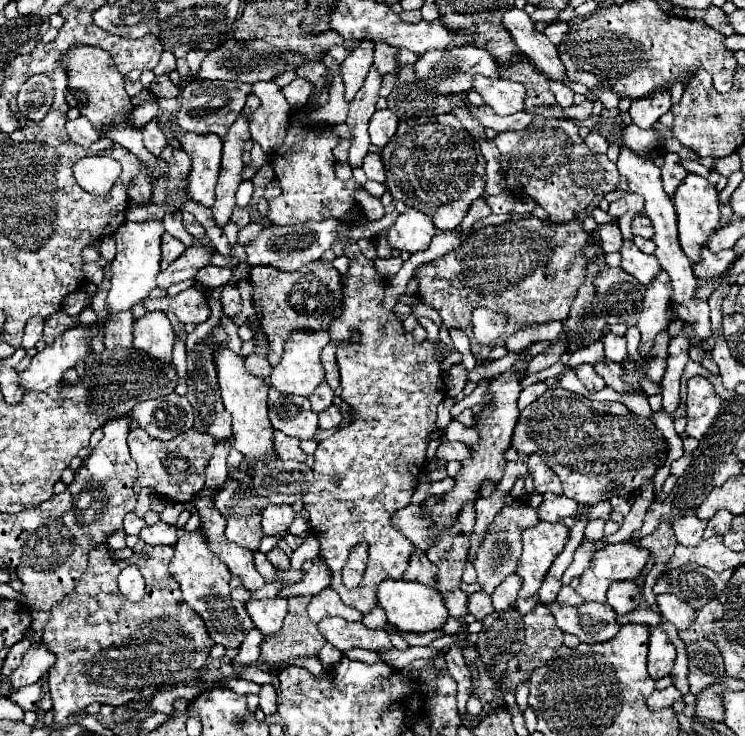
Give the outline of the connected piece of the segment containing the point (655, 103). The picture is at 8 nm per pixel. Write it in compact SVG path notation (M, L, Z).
M662 89L658 93L652 93L650 97L632 101L630 107L630 117L632 121L642 127L642 129L650 129L652 123L656 123L664 113L668 113L672 107L672 99L670 99L670 91Z

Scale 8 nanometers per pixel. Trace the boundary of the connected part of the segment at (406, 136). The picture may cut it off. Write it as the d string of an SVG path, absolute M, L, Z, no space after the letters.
M400 121L396 135L380 155L388 175L386 187L392 197L430 215L440 231L456 229L472 201L484 195L486 161L466 129L454 129L438 121Z

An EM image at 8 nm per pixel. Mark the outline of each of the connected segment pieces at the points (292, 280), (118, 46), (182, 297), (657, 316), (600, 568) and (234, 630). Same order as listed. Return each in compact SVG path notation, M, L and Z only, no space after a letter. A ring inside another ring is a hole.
M314 261L292 273L274 267L252 267L250 283L254 287L254 307L260 329L270 345L270 365L280 361L286 337L294 329L328 329L330 321L342 313L342 277L332 263Z
M112 35L112 39L114 41L110 43L110 49L106 51L112 55L118 71L123 76L130 73L132 69L140 69L140 71L154 69L164 51L162 43L154 35L142 39L126 39L126 37Z
M186 289L182 293L178 293L176 297L158 297L158 299L146 299L144 301L148 311L172 311L176 313L180 323L192 323L192 325L200 325L204 321L210 319L210 307L206 301L206 295L200 289Z
M660 271L650 285L646 285L644 293L644 311L638 319L638 329L642 333L640 349L646 351L652 347L654 337L666 329L668 325L668 309L670 309L670 277L666 271Z
M632 541L606 545L596 551L588 569L580 577L578 593L586 603L606 601L606 591L614 581L636 579L646 567L650 551L644 547L636 547Z
M202 529L186 531L182 537L178 537L178 541L174 545L174 557L170 561L170 573L178 581L184 601L204 619L208 635L216 643L224 645L226 649L240 647L242 639L254 627L254 623L252 623L244 603L240 603L232 597L216 597L216 593L230 591L228 581L230 581L232 573L226 569L226 565L214 553L210 553L210 547L206 545Z

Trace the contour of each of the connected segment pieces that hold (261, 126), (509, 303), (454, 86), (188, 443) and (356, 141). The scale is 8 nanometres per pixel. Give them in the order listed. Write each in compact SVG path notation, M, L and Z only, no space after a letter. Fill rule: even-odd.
M258 81L252 87L262 105L250 117L250 135L252 141L256 141L262 151L270 155L286 137L286 129L290 125L290 105L276 83Z
M528 217L518 221L510 219L502 225L488 225L484 229L478 229L474 235L470 235L468 243L464 243L456 251L450 251L440 259L420 265L416 271L420 277L418 295L422 297L424 303L428 303L440 315L448 315L448 319L442 321L448 330L458 327L468 336L473 334L470 315L476 307L486 307L486 309L506 313L510 319L507 330L492 344L492 346L501 346L510 335L522 329L524 325L562 321L568 317L568 311L578 293L578 287L586 277L588 257L584 255L584 247L590 241L596 241L596 237L582 229L582 223L578 217L574 217L574 221L568 221L568 223L552 223L552 221ZM528 267L536 267L536 271L530 273Z
M464 45L464 47L450 47L450 49L430 49L420 55L420 59L414 63L414 73L418 79L430 83L430 87L438 89L442 95L448 93L468 93L472 89L474 75L484 77L500 77L502 63L492 57L486 49L480 49L476 45Z
M144 429L130 431L128 447L132 459L138 465L138 479L134 491L138 493L142 487L150 487L158 495L164 495L170 501L178 501L178 503L192 501L204 487L202 473L206 469L206 461L210 461L212 457L214 445L216 445L214 437L210 437L208 433L200 433L196 429L190 429L170 441L150 439Z
M370 67L370 73L366 75L366 81L362 89L356 93L354 101L350 101L350 113L346 117L346 125L350 129L350 155L348 163L352 167L360 167L362 159L368 153L370 137L368 137L368 121L376 113L376 101L380 99L380 87L382 87L382 75L376 67Z

